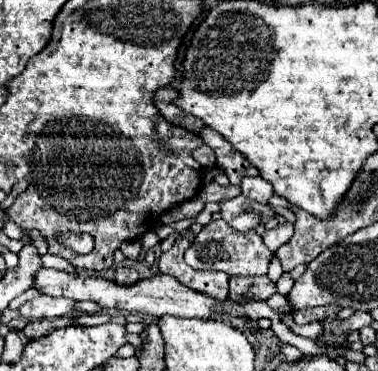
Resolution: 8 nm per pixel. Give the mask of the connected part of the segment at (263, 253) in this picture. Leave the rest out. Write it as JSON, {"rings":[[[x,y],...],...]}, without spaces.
{"rings":[[[223,219],[211,221],[203,225],[203,229],[195,235],[193,243],[185,251],[185,263],[191,265],[193,269],[215,269],[223,271],[227,275],[243,275],[243,277],[253,277],[253,275],[265,275],[269,261],[271,261],[271,251],[263,243],[263,239],[257,235],[255,229],[249,231],[237,231],[229,225],[225,225]]]}

